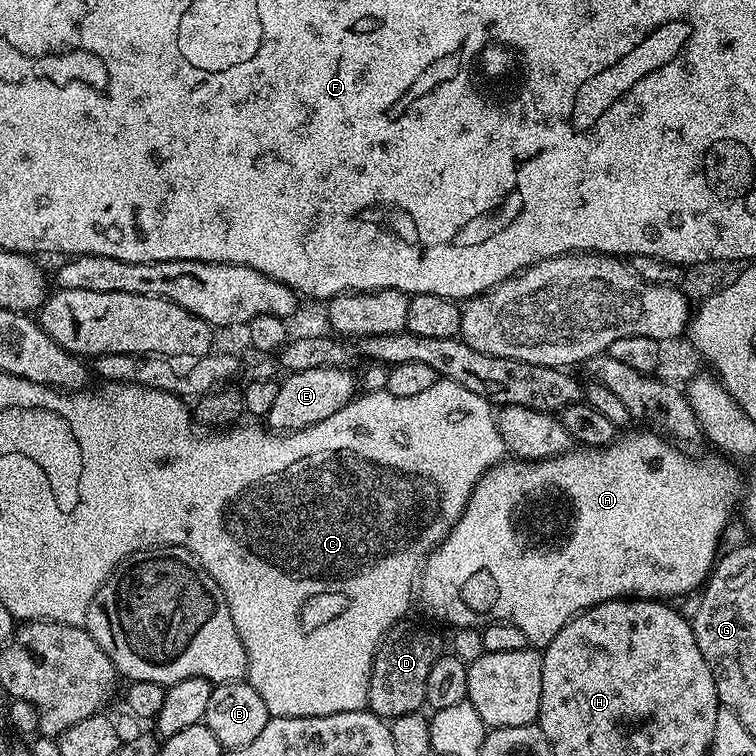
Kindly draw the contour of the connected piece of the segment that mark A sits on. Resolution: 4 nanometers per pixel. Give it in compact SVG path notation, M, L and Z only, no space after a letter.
M633 430L625 431L625 436L620 436L617 440L613 439L604 447L581 447L581 452L577 450L569 450L563 452L561 456L551 456L545 460L521 460L519 458L508 458L499 464L492 465L488 472L480 479L472 491L472 498L468 501L468 509L460 516L460 520L453 528L441 544L437 544L428 559L425 560L422 569L422 575L418 581L418 600L428 607L428 612L432 616L437 616L444 624L452 624L453 629L457 628L480 628L486 624L497 624L498 622L506 622L518 626L518 630L522 630L522 634L526 634L529 645L532 646L547 646L554 638L554 634L558 634L558 630L562 630L562 626L566 626L566 622L570 622L575 616L580 616L586 610L590 610L594 606L598 606L602 602L610 602L621 598L672 598L668 596L684 596L687 592L695 593L707 581L712 574L712 569L718 559L718 553L721 551L720 539L724 536L724 531L728 528L728 519L732 516L732 511L736 508L736 503L740 500L740 491L743 490L744 484L740 481L740 472L735 463L731 459L725 458L720 454L712 454L714 456L687 456L683 447L672 443L671 439L665 438L659 431L656 430L640 430L644 432L632 432Z

